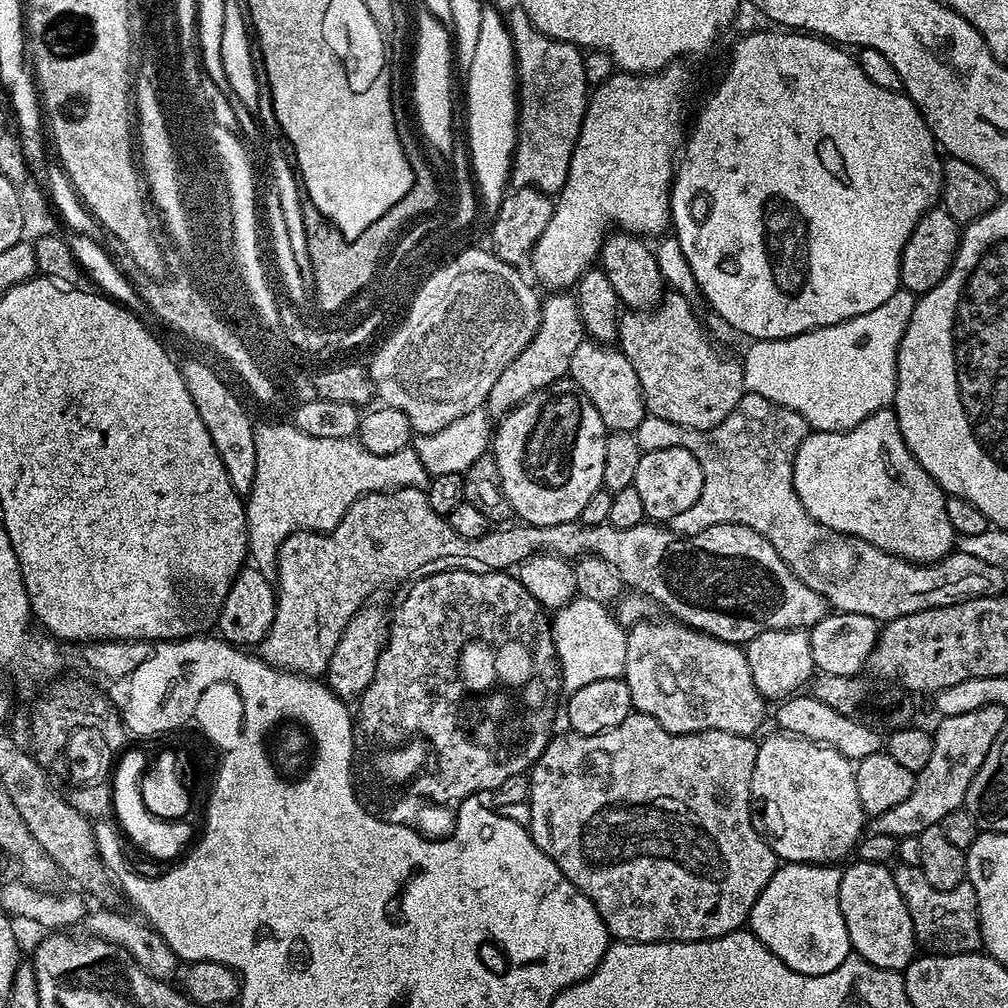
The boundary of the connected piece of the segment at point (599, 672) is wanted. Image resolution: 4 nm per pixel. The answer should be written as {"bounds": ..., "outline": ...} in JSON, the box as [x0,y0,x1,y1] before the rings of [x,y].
{"bounds":[551,595,628,693],"outline":[[[577,595],[575,600],[555,613],[551,626],[556,643],[558,681],[565,688],[565,693],[582,690],[582,686],[590,686],[590,682],[598,682],[602,678],[618,680],[623,677],[628,634],[625,625],[619,624],[605,605]]]}

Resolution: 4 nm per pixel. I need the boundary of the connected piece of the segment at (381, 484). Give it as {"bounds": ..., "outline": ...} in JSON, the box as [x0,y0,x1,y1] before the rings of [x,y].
{"bounds":[246,423,430,575],"outline":[[[295,423],[256,424],[254,430],[254,486],[246,497],[248,513],[248,555],[262,575],[276,575],[276,559],[282,542],[295,532],[332,532],[358,498],[368,492],[390,492],[394,488],[424,488],[430,475],[412,446],[394,454],[370,454],[355,439],[314,438],[302,434]]]}

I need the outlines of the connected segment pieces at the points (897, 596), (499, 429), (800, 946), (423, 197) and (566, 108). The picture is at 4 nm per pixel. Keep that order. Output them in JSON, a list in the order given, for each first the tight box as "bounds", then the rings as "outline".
[{"bounds":[634,392,1006,622],"outline":[[[748,392],[722,423],[707,428],[705,432],[694,430],[690,426],[678,426],[674,422],[666,422],[666,418],[646,414],[634,435],[641,453],[653,452],[656,448],[685,448],[690,450],[690,454],[694,454],[694,458],[698,458],[704,471],[702,494],[698,502],[694,502],[690,510],[682,510],[682,514],[672,519],[672,531],[693,536],[719,524],[750,526],[755,532],[761,532],[772,543],[774,550],[778,550],[792,573],[802,578],[802,582],[806,582],[810,590],[822,594],[835,611],[866,614],[878,622],[887,622],[927,608],[941,608],[983,596],[998,596],[1005,591],[1006,573],[999,566],[982,562],[982,558],[953,550],[943,560],[935,560],[933,564],[914,564],[910,560],[903,560],[901,556],[891,556],[888,552],[883,552],[878,546],[862,538],[847,536],[844,532],[833,532],[812,520],[794,488],[794,458],[798,446],[809,431],[802,414]]]},{"bounds":[490,378,606,526],"outline":[[[570,378],[555,380],[548,388],[541,388],[516,408],[505,412],[495,425],[490,452],[495,456],[501,475],[501,490],[511,511],[523,523],[554,526],[571,520],[579,521],[582,509],[595,492],[601,491],[604,479],[602,470],[606,462],[606,429],[594,402]]]},{"bounds":[747,863,850,976],"outline":[[[781,863],[776,873],[766,882],[758,902],[748,915],[747,927],[771,950],[790,970],[807,976],[830,974],[842,962],[849,959],[850,945],[846,922],[842,918],[842,906],[838,902],[841,869],[836,866],[803,866],[801,864]]]},{"bounds":[302,123,442,308],"outline":[[[401,123],[398,131],[402,150],[412,167],[412,185],[406,194],[402,194],[402,198],[398,198],[398,202],[394,202],[394,206],[390,206],[390,210],[386,210],[386,214],[382,214],[382,218],[378,218],[378,222],[370,222],[370,226],[366,226],[362,234],[344,242],[344,237],[333,228],[329,220],[325,219],[318,210],[318,206],[314,206],[314,202],[310,199],[302,199],[302,225],[305,226],[304,248],[308,252],[309,262],[307,260],[306,264],[310,269],[310,284],[312,288],[320,284],[320,304],[324,304],[324,308],[336,308],[340,300],[351,297],[352,292],[355,292],[360,285],[368,284],[368,276],[371,276],[372,268],[385,259],[389,251],[387,248],[390,246],[392,248],[394,242],[400,240],[409,225],[420,220],[419,216],[434,211],[440,204],[442,185],[433,182],[432,176],[428,176],[428,168],[420,164],[422,144],[418,139],[417,129],[411,123],[410,125]]]},{"bounds":[506,8,590,194],"outline":[[[520,8],[511,9],[506,19],[516,55],[518,81],[518,131],[510,180],[518,188],[535,188],[538,192],[556,194],[566,182],[570,158],[574,154],[574,146],[578,142],[578,134],[582,130],[582,122],[588,109],[590,86],[586,82],[584,69],[585,53],[570,42],[555,40],[538,30]]]}]

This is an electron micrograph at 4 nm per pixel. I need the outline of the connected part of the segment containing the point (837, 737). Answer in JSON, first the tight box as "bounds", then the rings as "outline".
{"bounds":[776,694,886,762],"outline":[[[793,694],[779,701],[780,709],[776,712],[776,728],[789,736],[801,736],[813,740],[816,744],[827,744],[829,748],[838,750],[846,759],[859,762],[862,758],[870,758],[870,754],[881,751],[886,740],[879,727],[854,722],[854,718],[846,718],[846,714],[838,714],[838,710],[826,706],[826,702],[818,702],[811,694]]]}

